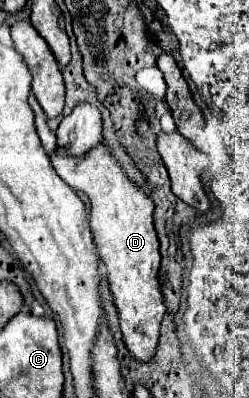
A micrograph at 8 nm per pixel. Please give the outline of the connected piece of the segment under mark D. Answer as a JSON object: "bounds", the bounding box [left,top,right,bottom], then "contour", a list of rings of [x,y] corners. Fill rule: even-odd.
{"bounds":[52,142,166,362],"contour":[[[100,142],[98,146],[92,148],[84,158],[76,160],[68,154],[56,154],[52,156],[52,166],[58,172],[58,176],[72,186],[74,190],[80,190],[88,194],[92,208],[90,208],[90,226],[94,232],[94,240],[98,246],[98,254],[102,258],[102,264],[106,268],[106,280],[110,284],[110,292],[114,298],[114,304],[118,308],[120,316],[120,332],[124,346],[132,354],[134,360],[138,362],[148,362],[158,344],[158,328],[162,322],[162,316],[166,314],[164,306],[164,296],[160,292],[160,282],[158,282],[158,268],[160,268],[160,252],[158,252],[158,238],[156,230],[152,224],[152,212],[154,212],[154,202],[134,184],[126,178],[126,174],[120,168],[120,162],[108,152],[106,144]]]}

